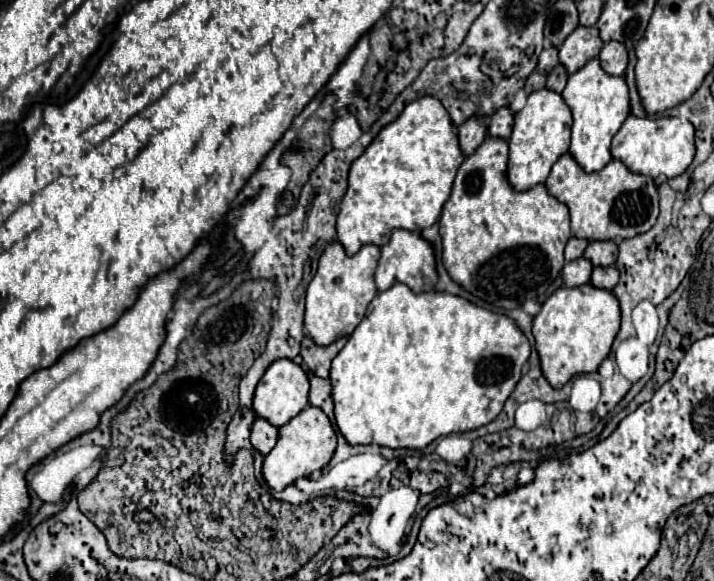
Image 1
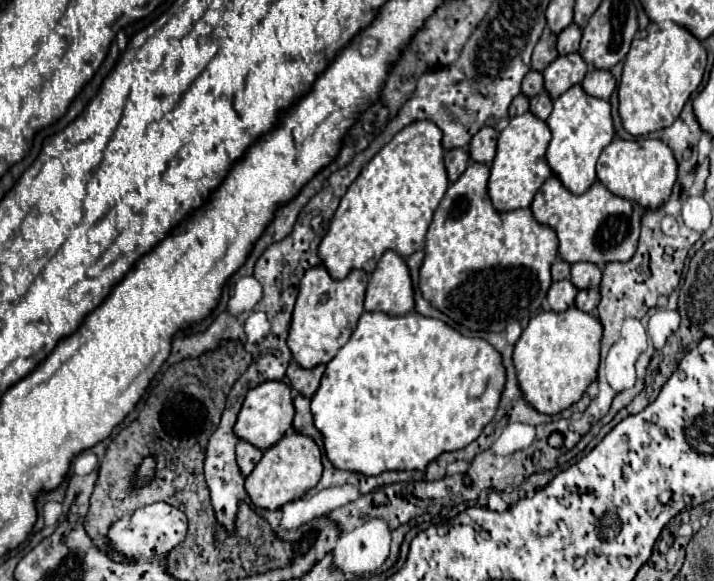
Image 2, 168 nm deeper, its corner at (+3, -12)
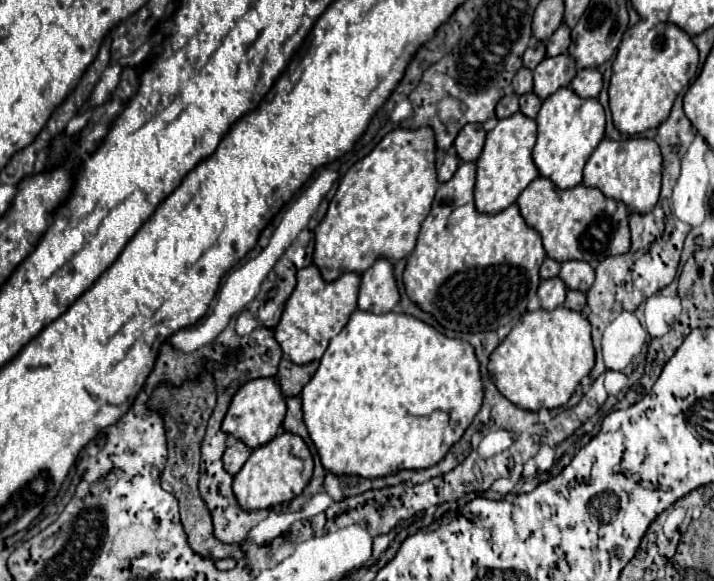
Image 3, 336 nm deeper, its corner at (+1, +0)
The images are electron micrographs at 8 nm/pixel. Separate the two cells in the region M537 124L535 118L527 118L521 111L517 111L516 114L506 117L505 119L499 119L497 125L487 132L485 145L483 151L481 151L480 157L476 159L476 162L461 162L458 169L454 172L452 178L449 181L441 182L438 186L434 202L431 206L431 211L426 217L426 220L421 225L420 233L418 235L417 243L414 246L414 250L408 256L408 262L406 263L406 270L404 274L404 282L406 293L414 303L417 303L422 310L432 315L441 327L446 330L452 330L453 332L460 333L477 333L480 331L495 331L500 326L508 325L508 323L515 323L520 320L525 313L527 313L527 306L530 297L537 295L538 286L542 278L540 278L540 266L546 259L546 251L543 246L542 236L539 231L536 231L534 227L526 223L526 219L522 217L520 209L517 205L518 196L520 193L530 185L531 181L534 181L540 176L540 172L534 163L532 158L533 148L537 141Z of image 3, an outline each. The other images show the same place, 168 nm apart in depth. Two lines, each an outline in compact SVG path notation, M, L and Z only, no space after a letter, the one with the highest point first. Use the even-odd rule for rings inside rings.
M521 111L499 119L497 125L487 132L485 145L480 157L476 159L476 185L474 198L478 211L499 213L517 203L520 193L540 176L532 158L537 141L537 124L535 118L527 118Z
M461 162L461 165L458 166L458 169L454 172L453 177L450 178L449 181L441 182L441 185L438 186L431 211L429 211L426 220L424 220L421 225L417 243L414 246L414 250L407 258L406 270L403 272L403 284L405 285L406 293L408 293L410 299L412 299L414 303L417 303L422 310L432 315L436 321L442 325L441 327L444 327L446 330L450 329L453 332L458 331L460 333L477 333L480 331L497 332L500 326L508 325L508 323L513 324L517 322L517 320L520 320L520 318L527 313L526 305L528 305L530 297L537 295L538 286L540 286L541 281L543 281L542 278L540 278L540 266L542 266L544 259L547 257L542 242L542 236L539 231L536 231L534 227L526 223L526 219L522 217L517 203L513 203L513 205L510 205L510 207L499 213L491 214L478 211L474 198L476 171L477 166L475 162Z

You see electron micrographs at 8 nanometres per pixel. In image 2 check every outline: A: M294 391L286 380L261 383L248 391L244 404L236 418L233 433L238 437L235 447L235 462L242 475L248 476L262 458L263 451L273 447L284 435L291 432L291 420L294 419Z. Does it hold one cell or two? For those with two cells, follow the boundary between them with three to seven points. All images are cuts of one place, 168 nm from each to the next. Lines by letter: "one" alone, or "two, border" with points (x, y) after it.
A: two, border (238, 440), (245, 440), (262, 452)

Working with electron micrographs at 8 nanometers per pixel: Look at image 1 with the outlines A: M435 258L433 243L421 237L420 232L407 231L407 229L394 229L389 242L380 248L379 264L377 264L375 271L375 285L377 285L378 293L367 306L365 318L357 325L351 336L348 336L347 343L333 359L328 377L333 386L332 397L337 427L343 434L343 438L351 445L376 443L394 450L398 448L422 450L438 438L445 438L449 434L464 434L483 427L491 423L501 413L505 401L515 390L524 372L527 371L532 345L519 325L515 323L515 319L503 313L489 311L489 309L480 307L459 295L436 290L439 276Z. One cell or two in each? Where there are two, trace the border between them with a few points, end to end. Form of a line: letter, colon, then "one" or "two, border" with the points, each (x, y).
A: two, border (435, 290), (416, 292), (402, 282), (396, 282), (378, 292)

